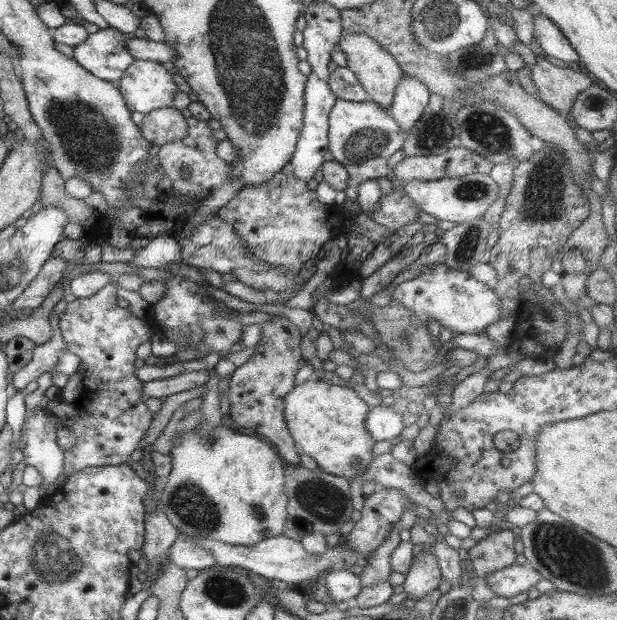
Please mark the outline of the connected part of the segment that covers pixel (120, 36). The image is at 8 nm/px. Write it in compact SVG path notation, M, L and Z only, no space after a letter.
M110 26L100 29L73 47L74 60L96 78L117 84L135 59L126 50L126 41L124 33Z

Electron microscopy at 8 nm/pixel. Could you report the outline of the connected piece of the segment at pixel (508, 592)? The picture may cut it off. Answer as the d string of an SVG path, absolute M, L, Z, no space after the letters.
M517 562L502 570L488 574L484 580L498 596L510 598L522 594L540 582L540 573L528 564L519 565Z

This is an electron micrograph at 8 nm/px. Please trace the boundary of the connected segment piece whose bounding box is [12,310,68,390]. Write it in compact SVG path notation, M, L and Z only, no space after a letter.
M54 310L50 312L49 321L52 327L52 337L44 344L34 347L33 359L13 374L12 384L14 388L22 390L27 384L36 381L44 372L52 372L58 363L60 351L66 351L66 342L59 327L59 317Z

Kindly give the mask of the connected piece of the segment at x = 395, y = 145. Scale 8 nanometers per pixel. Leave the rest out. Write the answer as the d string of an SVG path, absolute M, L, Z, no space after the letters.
M337 99L329 116L329 152L336 163L339 163L349 175L346 201L354 202L358 199L358 190L362 182L381 177L393 177L388 167L389 158L403 149L407 134L400 124L392 118L390 110L381 108L370 100L352 102Z

